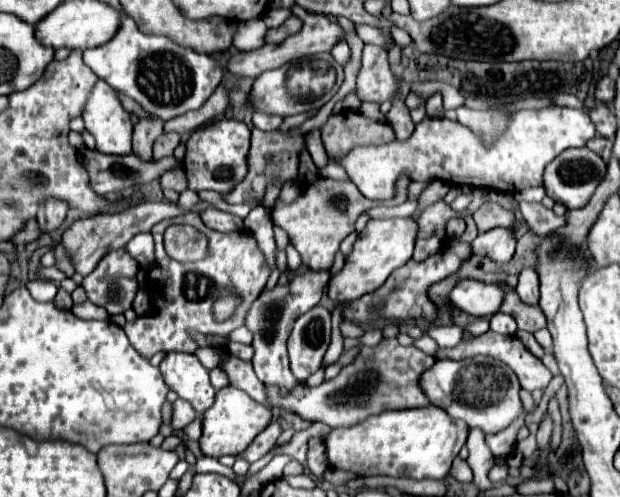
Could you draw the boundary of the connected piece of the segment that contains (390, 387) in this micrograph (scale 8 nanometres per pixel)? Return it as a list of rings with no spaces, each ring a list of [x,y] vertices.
[[[389,339],[379,343],[377,347],[363,347],[359,357],[341,369],[341,373],[335,379],[323,381],[317,387],[309,387],[307,383],[299,383],[295,385],[295,393],[287,393],[287,397],[283,397],[281,393],[275,393],[275,389],[271,389],[271,385],[265,385],[265,393],[267,393],[267,405],[271,409],[281,409],[285,413],[295,413],[299,415],[303,421],[309,423],[325,423],[331,429],[337,427],[353,427],[361,421],[365,421],[371,415],[379,415],[385,409],[411,409],[411,407],[423,407],[427,405],[427,397],[425,393],[419,389],[419,373],[423,373],[425,369],[429,369],[435,363],[435,357],[425,355],[423,351],[419,351],[417,347],[403,347],[397,343],[397,339]]]

